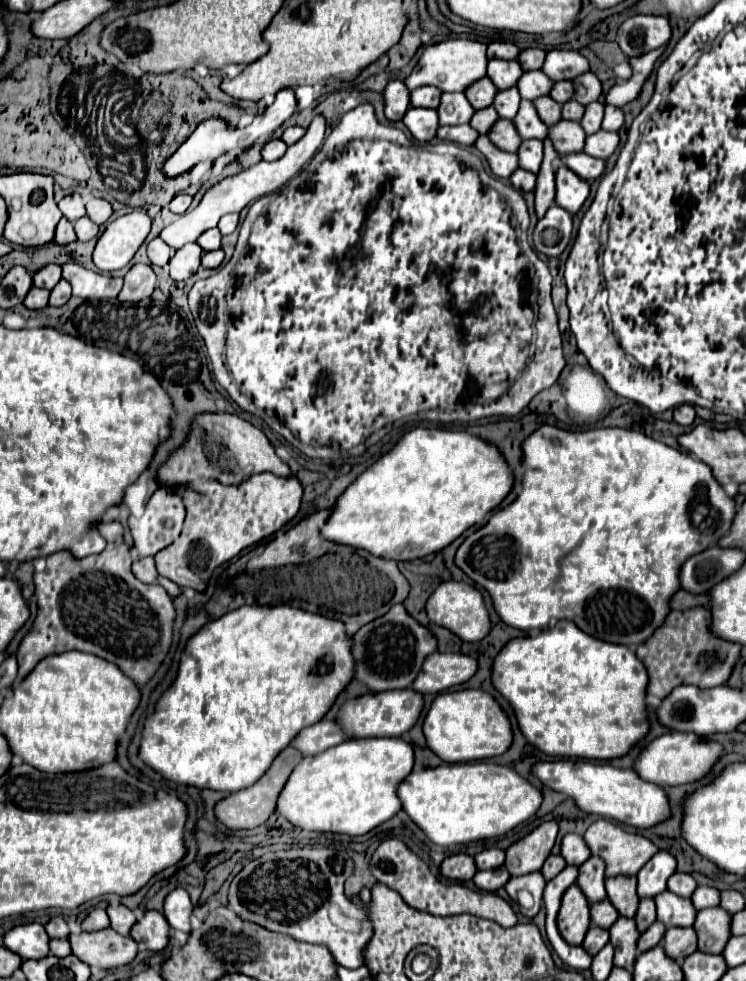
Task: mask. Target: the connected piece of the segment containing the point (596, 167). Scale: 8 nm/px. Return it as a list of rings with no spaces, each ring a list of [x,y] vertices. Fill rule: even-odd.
[[[568,153],[562,157],[562,163],[586,181],[592,181],[604,173],[604,161],[594,159],[586,153]]]

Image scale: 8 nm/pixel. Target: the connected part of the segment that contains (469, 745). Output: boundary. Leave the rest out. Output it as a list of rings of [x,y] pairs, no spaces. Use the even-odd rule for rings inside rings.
[[[480,689],[440,693],[424,717],[422,733],[426,737],[426,747],[446,763],[466,763],[496,757],[512,743],[508,717],[500,705]]]

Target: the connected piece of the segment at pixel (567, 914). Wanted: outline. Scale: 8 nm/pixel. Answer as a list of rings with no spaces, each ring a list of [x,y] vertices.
[[[576,885],[568,887],[562,905],[558,911],[558,931],[570,945],[580,945],[584,939],[584,933],[590,927],[590,913],[588,913],[588,901],[580,893]]]

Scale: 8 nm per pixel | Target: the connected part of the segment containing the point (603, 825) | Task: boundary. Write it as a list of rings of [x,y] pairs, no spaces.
[[[600,819],[586,829],[584,841],[592,855],[604,859],[606,877],[636,875],[642,865],[658,851],[656,845],[646,837],[626,833],[606,819]]]

